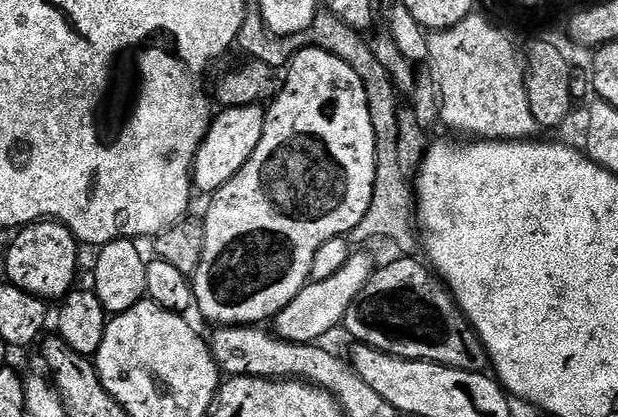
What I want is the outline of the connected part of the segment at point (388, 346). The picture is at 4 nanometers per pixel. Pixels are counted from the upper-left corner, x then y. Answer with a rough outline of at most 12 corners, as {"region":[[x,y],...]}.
{"region":[[419,259],[373,271],[343,331],[403,360],[484,372],[488,352]]}

